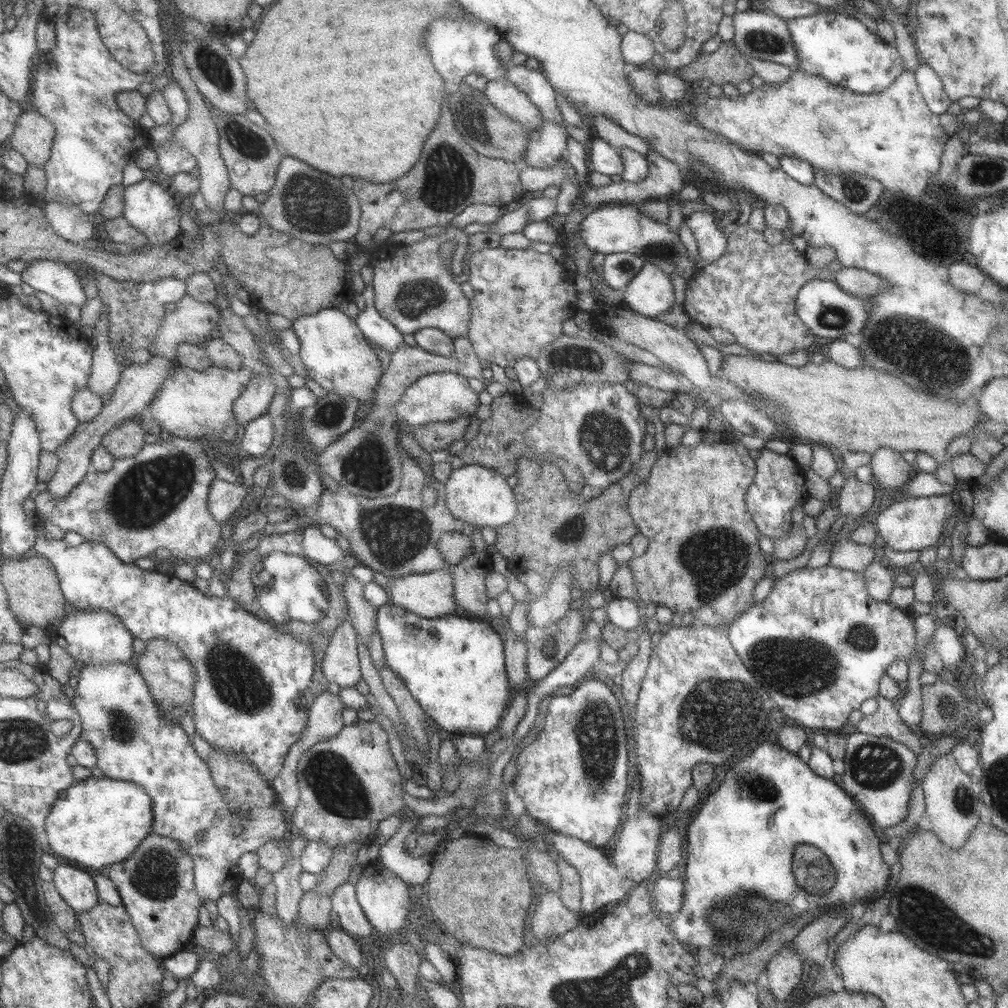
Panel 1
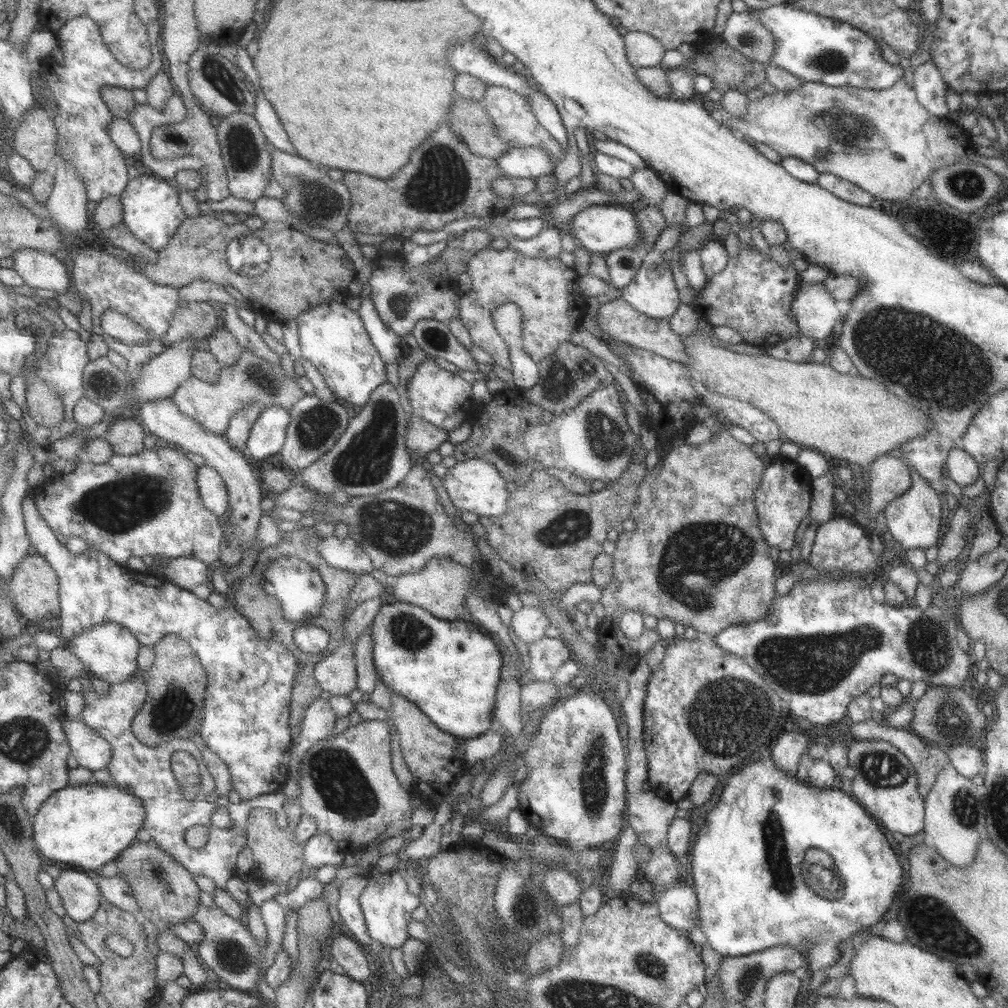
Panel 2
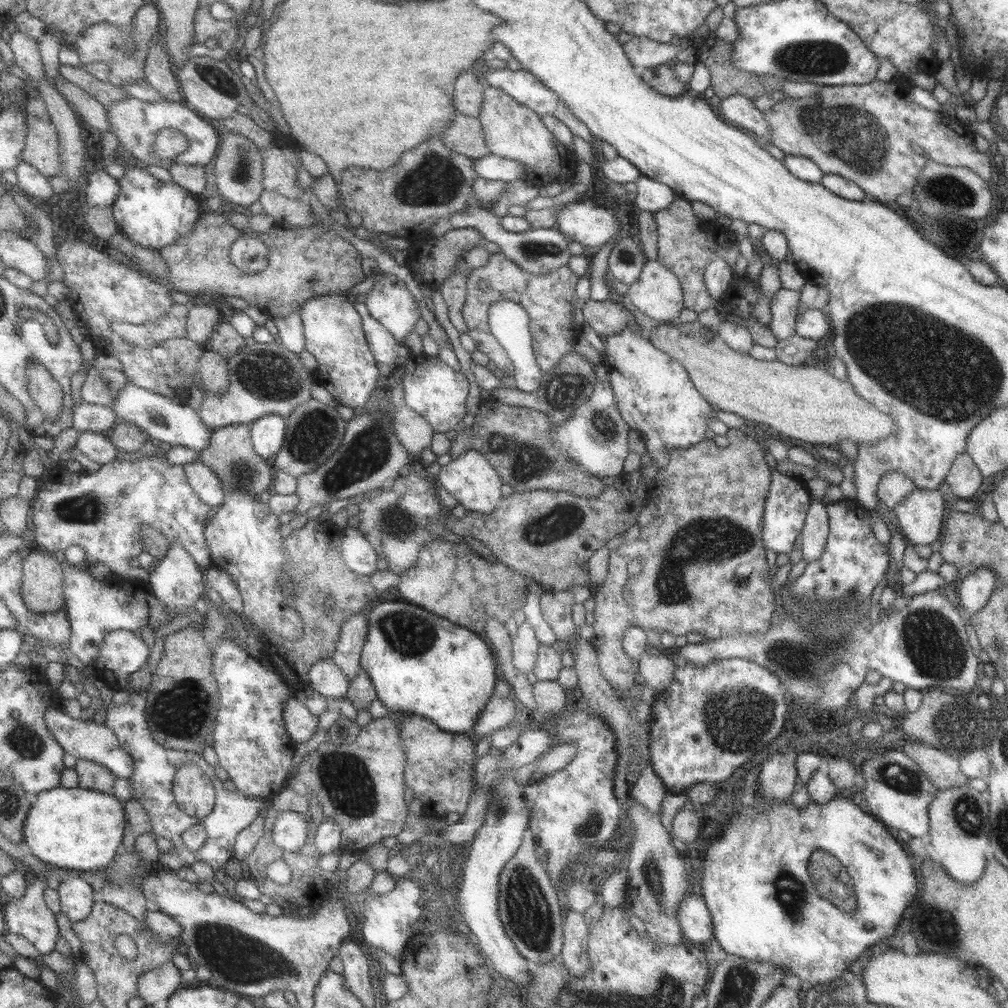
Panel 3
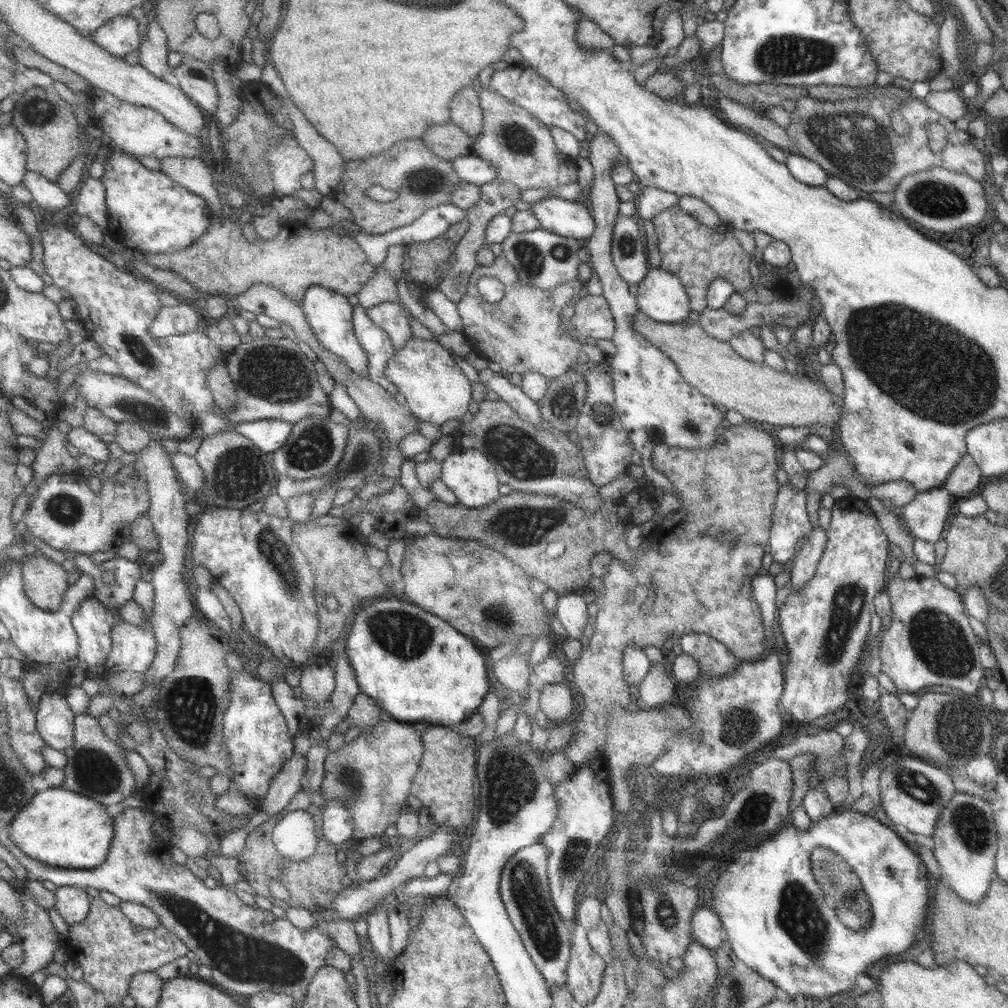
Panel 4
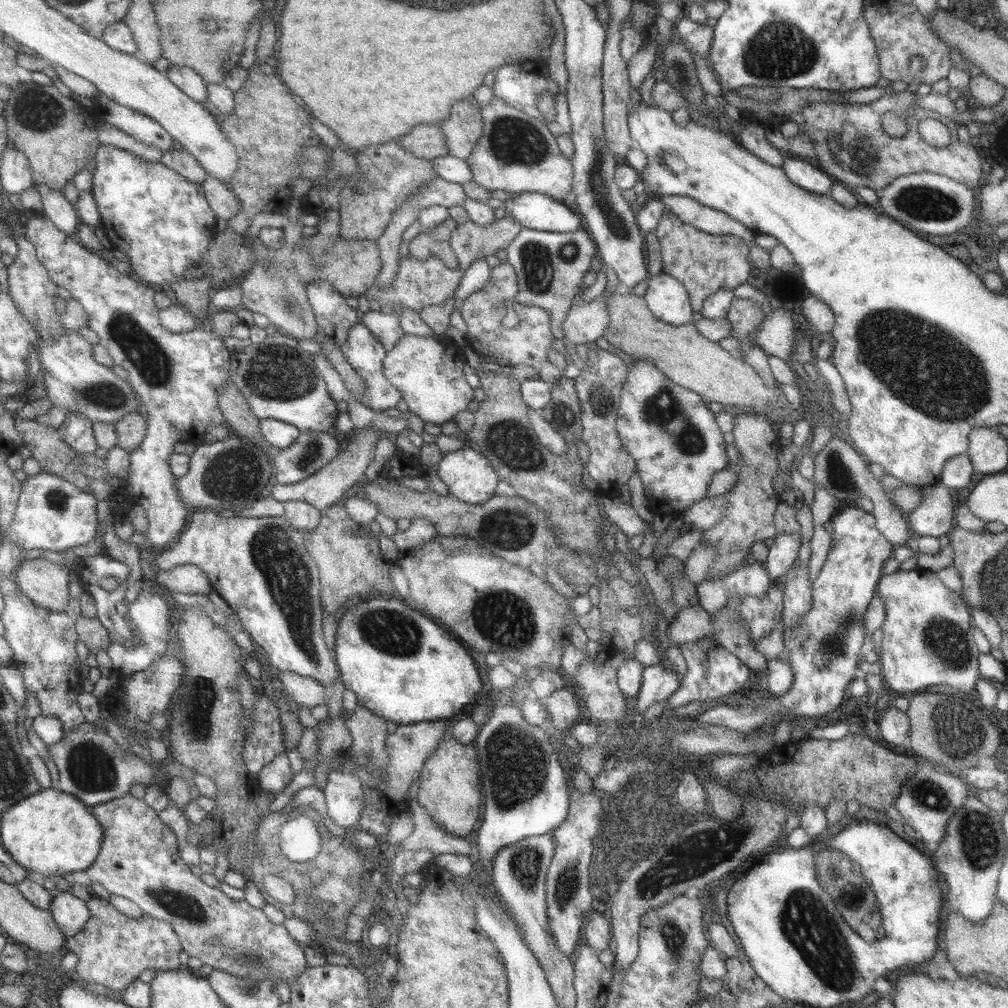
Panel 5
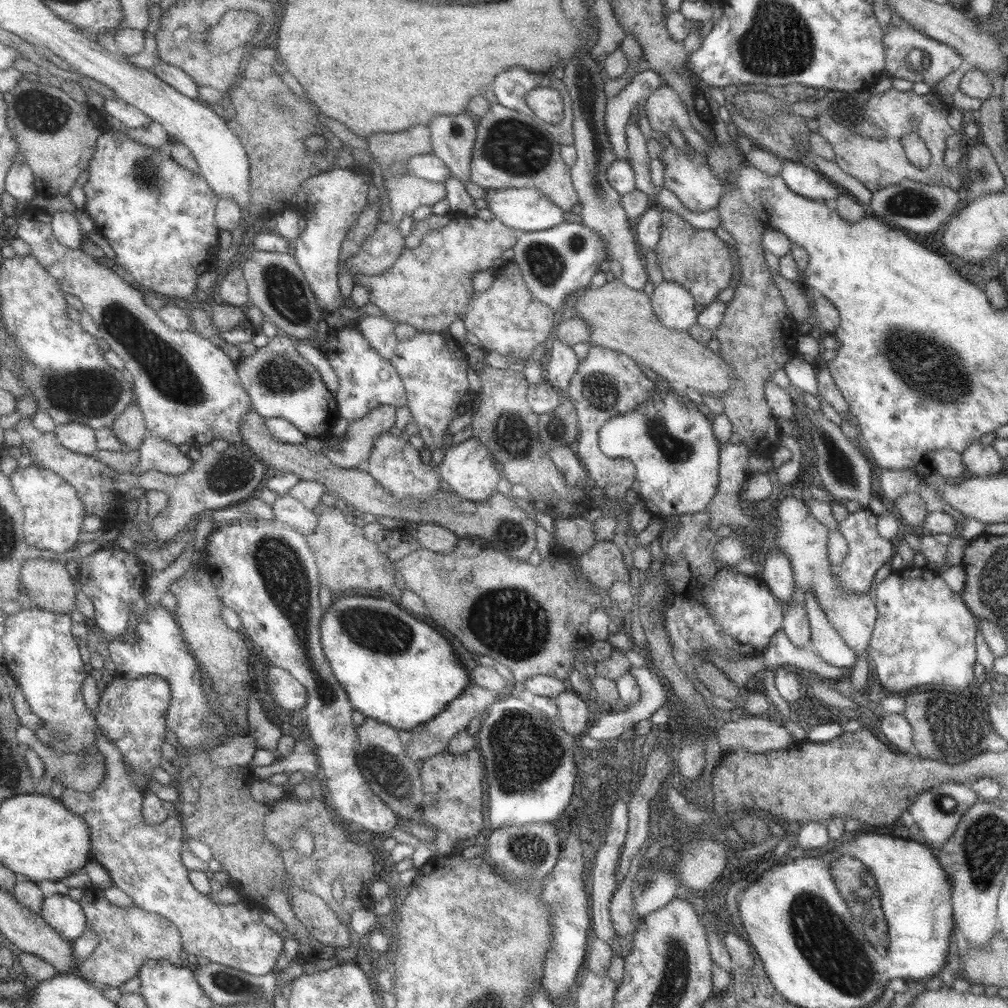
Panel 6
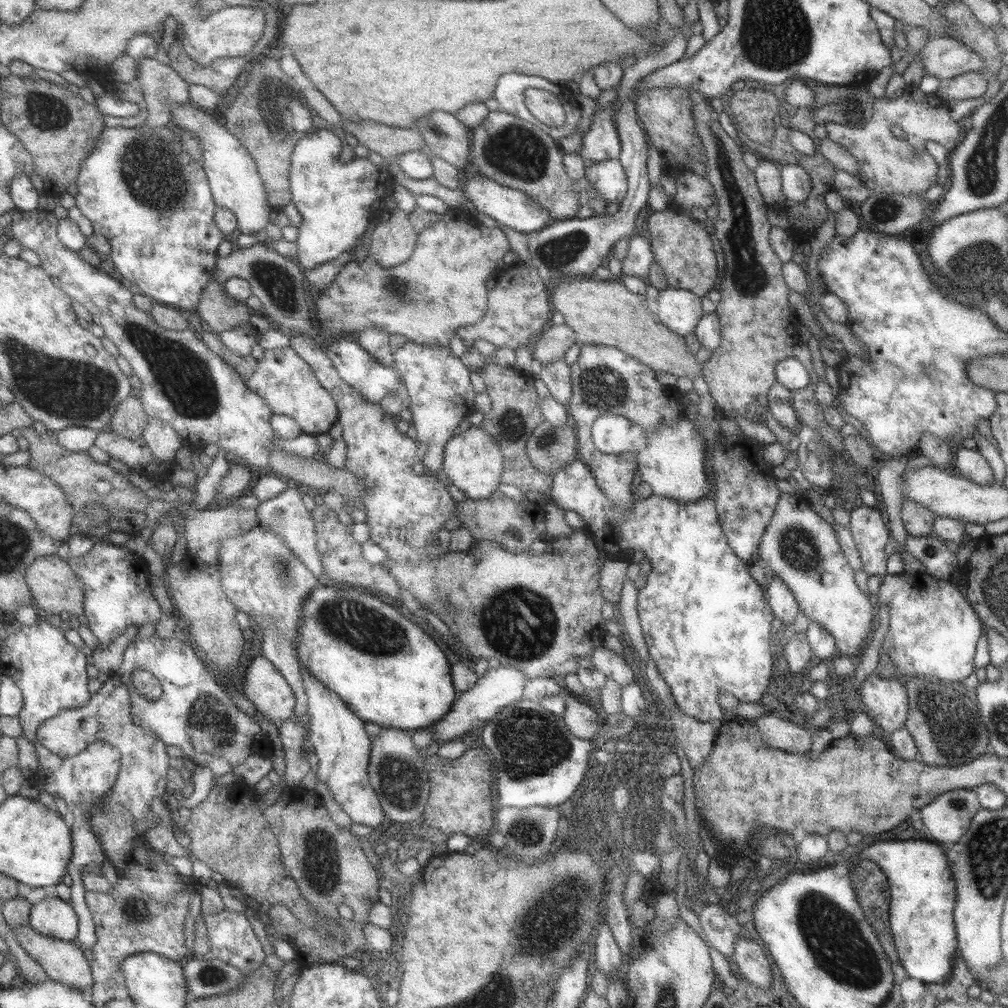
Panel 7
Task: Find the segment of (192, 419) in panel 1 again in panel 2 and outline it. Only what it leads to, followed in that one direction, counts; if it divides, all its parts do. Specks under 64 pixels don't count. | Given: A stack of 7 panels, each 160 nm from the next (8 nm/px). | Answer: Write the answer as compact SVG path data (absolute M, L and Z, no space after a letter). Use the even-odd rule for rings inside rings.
M244 350L237 364L221 369L217 383L211 384L193 375L172 397L187 416L201 423L203 430L225 437L230 429L231 419L254 402L265 404L266 407L282 406L290 410L307 395L297 382L297 376L290 377L282 362L276 365L254 352Z

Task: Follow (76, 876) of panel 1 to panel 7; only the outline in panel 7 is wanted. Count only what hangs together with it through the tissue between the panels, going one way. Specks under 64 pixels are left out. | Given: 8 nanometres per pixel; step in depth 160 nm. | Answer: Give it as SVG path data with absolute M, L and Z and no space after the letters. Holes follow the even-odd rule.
M55 896L44 898L31 910L31 928L63 941L77 942L80 932L79 916L70 901Z

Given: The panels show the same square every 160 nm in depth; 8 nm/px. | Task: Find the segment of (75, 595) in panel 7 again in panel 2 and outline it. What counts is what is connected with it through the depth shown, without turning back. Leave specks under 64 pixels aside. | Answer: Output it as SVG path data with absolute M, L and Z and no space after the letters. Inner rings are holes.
M36 552L29 554L15 571L13 579L7 584L7 589L14 599L19 614L28 625L35 627L41 621L61 618L60 577L44 556Z

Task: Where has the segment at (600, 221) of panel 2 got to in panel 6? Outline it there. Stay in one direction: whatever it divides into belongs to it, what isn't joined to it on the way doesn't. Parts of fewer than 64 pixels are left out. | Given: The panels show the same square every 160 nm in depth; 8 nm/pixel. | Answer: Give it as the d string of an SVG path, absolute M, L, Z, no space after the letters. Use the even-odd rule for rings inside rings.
M491 189L485 200L495 217L518 232L550 230L564 221L561 207L537 189Z

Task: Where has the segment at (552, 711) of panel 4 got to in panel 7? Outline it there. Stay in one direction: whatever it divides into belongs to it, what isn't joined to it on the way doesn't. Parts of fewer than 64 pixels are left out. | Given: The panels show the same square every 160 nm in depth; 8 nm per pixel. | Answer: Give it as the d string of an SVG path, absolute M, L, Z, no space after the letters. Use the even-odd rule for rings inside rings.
M566 695L564 698L563 722L570 733L585 740L593 740L602 727L599 711L593 711L585 703L577 701L575 696Z

